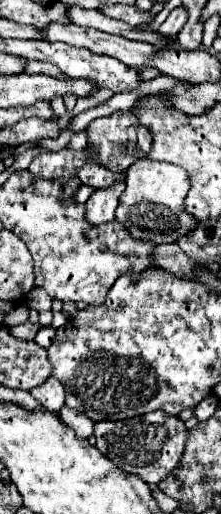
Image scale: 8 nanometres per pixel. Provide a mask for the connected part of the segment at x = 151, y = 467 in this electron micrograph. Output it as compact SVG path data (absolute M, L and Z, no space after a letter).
M151 411L141 417L133 417L127 421L103 421L93 425L93 435L97 437L97 449L121 467L127 473L139 475L145 483L159 483L163 481L171 469L179 463L185 441L187 429L179 417L167 415L165 411Z

